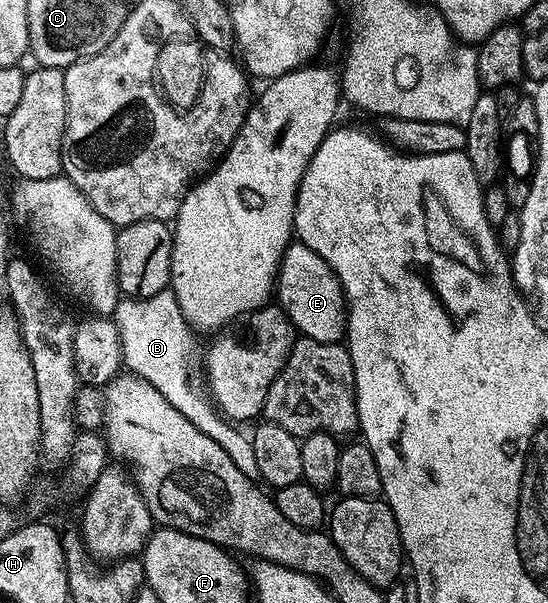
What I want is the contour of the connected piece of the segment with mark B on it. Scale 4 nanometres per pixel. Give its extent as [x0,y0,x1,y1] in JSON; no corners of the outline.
[117,291,221,429]

